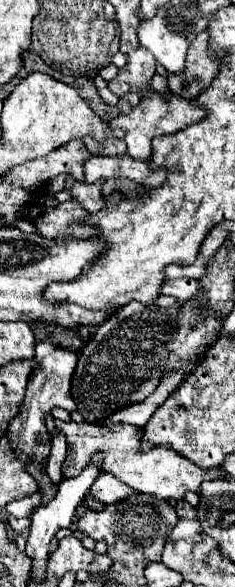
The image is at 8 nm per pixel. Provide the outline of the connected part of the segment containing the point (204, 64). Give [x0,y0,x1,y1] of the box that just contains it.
[167,30,219,100]

